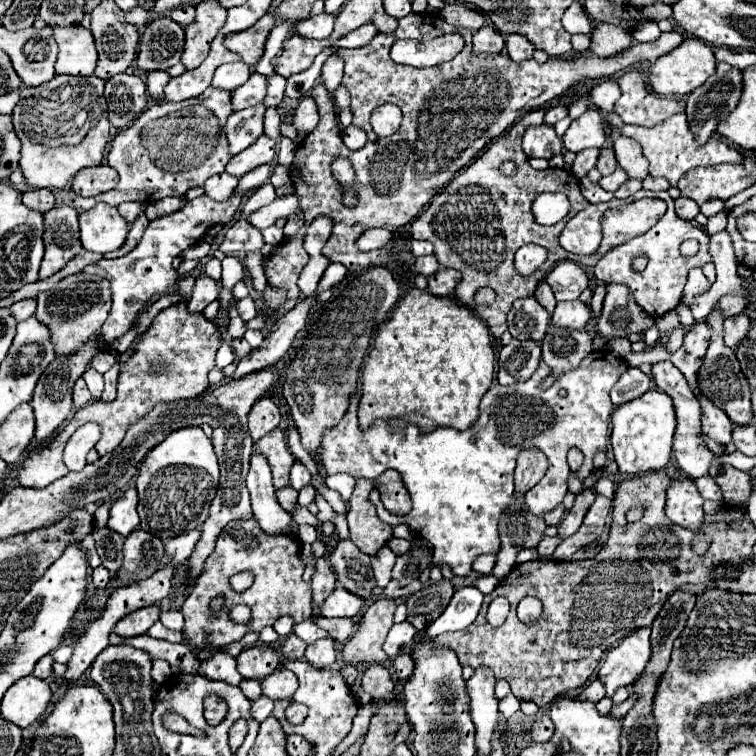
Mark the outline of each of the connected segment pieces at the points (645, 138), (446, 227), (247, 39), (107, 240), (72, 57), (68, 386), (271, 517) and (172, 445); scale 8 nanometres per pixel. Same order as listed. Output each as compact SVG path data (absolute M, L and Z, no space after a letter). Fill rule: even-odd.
M610 111L606 113L608 115L608 123L618 129L622 135L638 141L644 149L644 157L650 161L650 175L652 177L666 177L670 183L678 183L678 179L690 171L692 167L698 167L698 165L708 165L708 163L744 163L744 155L730 145L726 145L728 141L722 141L722 139L710 139L708 143L704 145L698 145L688 129L688 121L686 121L686 115L684 113L676 113L672 117L668 117L664 123L658 123L656 127L652 129L646 129L646 127L640 127L640 125L626 125L622 123L620 115Z
M534 109L528 115L520 117L510 127L510 131L498 137L472 165L462 169L438 195L434 195L430 207L412 223L412 237L430 241L434 245L434 255L442 267L462 271L462 281L454 289L454 299L466 305L474 315L478 315L488 325L498 349L502 349L500 337L508 329L506 315L512 303L522 297L532 297L536 285L546 277L546 273L552 271L554 263L572 259L580 265L594 267L602 255L600 251L596 251L594 255L574 255L564 251L558 245L558 237L564 229L564 223L546 227L536 223L534 215L530 215L532 201L546 191L568 195L570 217L574 217L578 211L590 205L580 191L578 177L570 169L548 167L544 171L536 171L530 167L528 157L522 151L522 135L530 125L544 123L544 113L546 113L544 109ZM506 159L518 165L518 175L504 177L498 171L500 163ZM526 243L536 243L548 249L546 263L538 271L534 271L530 277L522 277L514 269L514 253L518 247ZM480 287L492 287L496 291L496 301L492 305L482 307L474 303L474 291Z
M266 13L262 19L258 19L252 27L240 31L240 33L230 33L224 37L224 45L228 51L234 51L242 57L244 63L256 65L258 59L264 53L264 41L268 33L274 27L274 15Z
M98 203L96 207L80 213L80 241L86 251L114 251L126 241L126 235L126 221L114 207L108 207L106 203Z
M72 25L72 27L54 27L52 31L56 43L58 43L58 59L56 59L56 73L60 75L92 75L96 69L96 61L98 61L98 53L94 47L94 37L88 29L84 29L82 25Z
M92 337L80 351L76 351L76 355L72 355L68 359L54 359L46 367L44 375L40 377L40 383L36 385L34 397L30 401L30 405L34 407L34 415L36 415L36 441L40 441L40 445L62 425L62 421L68 419L70 409L72 409L72 387L74 387L76 379L82 377L88 363L92 361L92 357L98 351L100 351L100 347L96 347L96 337Z
M252 453L250 459L250 473L248 473L248 489L252 495L252 511L256 521L260 523L262 531L268 535L290 535L298 537L298 525L292 521L290 513L282 509L274 495L272 475L268 461L258 453Z
M182 427L172 431L160 445L156 445L144 459L138 471L138 515L142 529L164 539L178 537L190 529L202 527L208 519L210 503L216 495L220 467L214 453L212 439L202 427Z

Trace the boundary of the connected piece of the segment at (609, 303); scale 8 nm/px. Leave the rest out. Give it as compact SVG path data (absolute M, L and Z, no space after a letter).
M606 285L602 315L596 319L598 335L602 335L604 339L628 337L632 333L646 331L652 325L654 319L636 305L632 293L624 285Z

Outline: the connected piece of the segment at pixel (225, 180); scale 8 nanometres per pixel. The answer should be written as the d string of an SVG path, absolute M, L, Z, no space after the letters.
M220 173L220 175L212 175L210 179L206 179L204 193L214 201L228 201L236 185L238 185L236 177L228 173Z

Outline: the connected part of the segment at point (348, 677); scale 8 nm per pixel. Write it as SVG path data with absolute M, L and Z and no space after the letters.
M346 663L346 665L342 665L340 669L338 669L340 673L342 673L342 677L344 677L344 681L348 683L348 685L354 685L354 681L358 679L358 667L356 665L352 665L352 663Z

